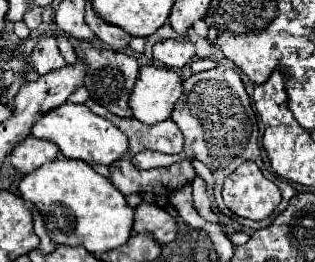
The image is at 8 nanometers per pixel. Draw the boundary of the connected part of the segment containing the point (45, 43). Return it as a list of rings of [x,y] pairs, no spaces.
[[[44,36],[38,40],[38,44],[34,46],[32,54],[30,54],[32,66],[38,74],[48,74],[58,66],[64,66],[64,56],[58,50],[56,38],[54,36]]]

